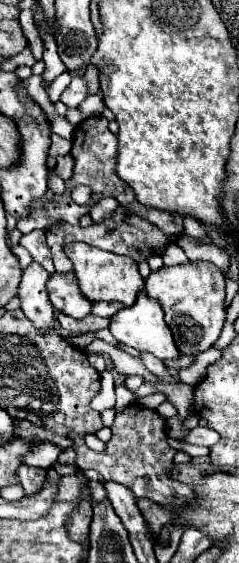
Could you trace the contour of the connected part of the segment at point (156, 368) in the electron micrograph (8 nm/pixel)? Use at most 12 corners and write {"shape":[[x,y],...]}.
{"shape":[[139,353],[143,365],[167,383],[175,381],[167,367],[151,353]]}

